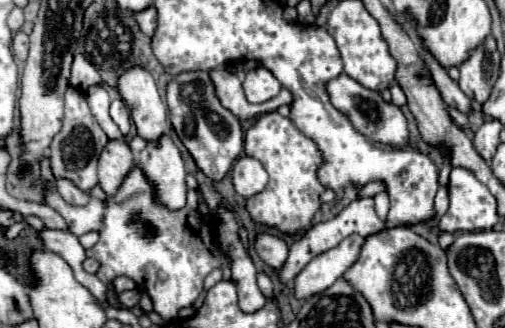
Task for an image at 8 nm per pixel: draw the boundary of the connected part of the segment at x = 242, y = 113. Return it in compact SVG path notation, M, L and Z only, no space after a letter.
M209 69L209 77L213 81L215 95L221 101L221 105L227 107L233 115L237 115L237 119L251 119L255 115L275 111L277 107L289 105L293 101L293 95L283 87L275 99L261 105L253 105L245 99L245 93L237 75L229 73L227 69Z

